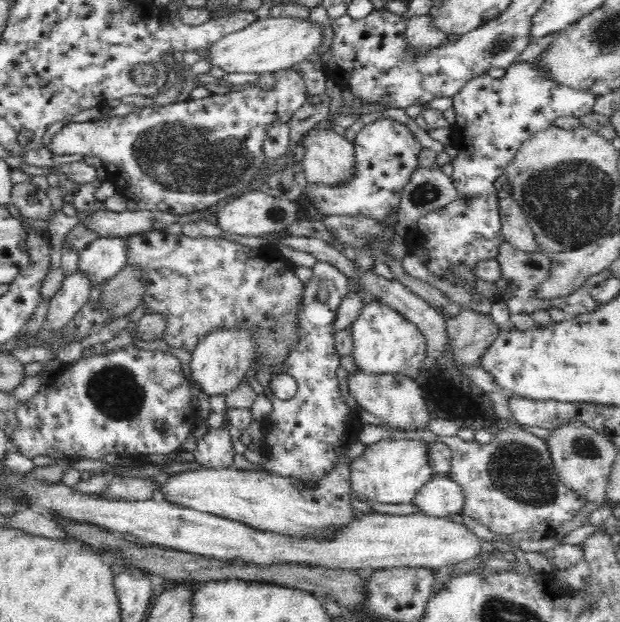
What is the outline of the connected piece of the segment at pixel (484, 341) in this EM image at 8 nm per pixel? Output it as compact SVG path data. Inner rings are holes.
M465 308L455 318L447 319L451 359L455 363L479 366L481 356L495 342L501 330L491 318L491 313L481 314L471 308Z

